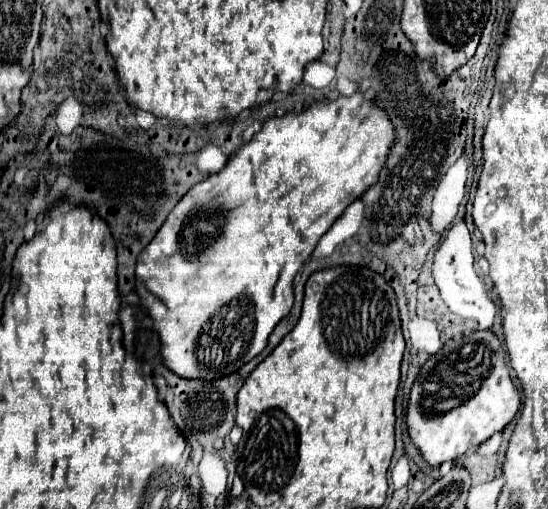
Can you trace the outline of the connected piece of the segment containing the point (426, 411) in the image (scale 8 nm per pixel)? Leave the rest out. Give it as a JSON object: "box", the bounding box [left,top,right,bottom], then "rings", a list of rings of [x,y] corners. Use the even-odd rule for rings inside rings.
{"box":[407,331,521,465],"rings":[[[475,331],[469,337],[443,345],[421,369],[409,399],[407,427],[413,443],[429,465],[457,461],[471,447],[509,425],[519,411],[521,397],[507,375],[505,347],[493,331]]]}

